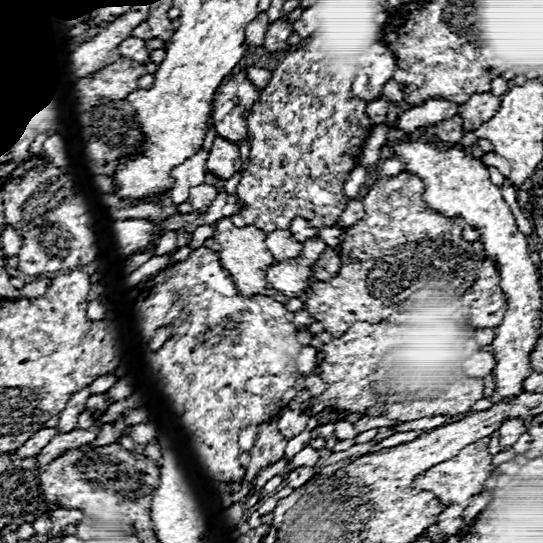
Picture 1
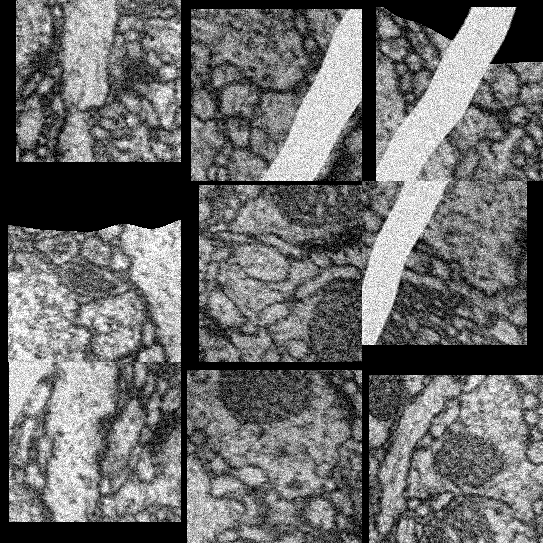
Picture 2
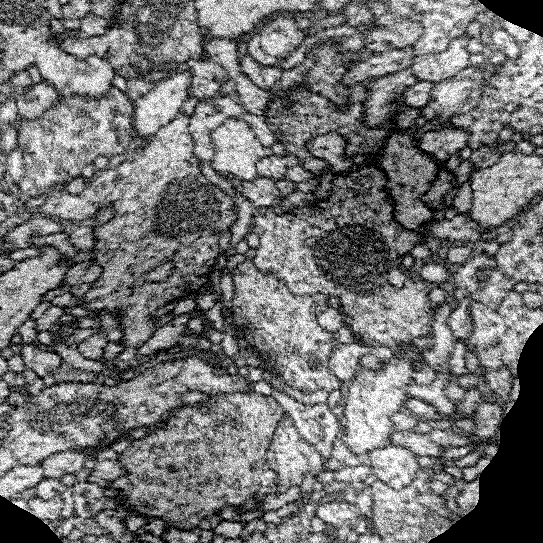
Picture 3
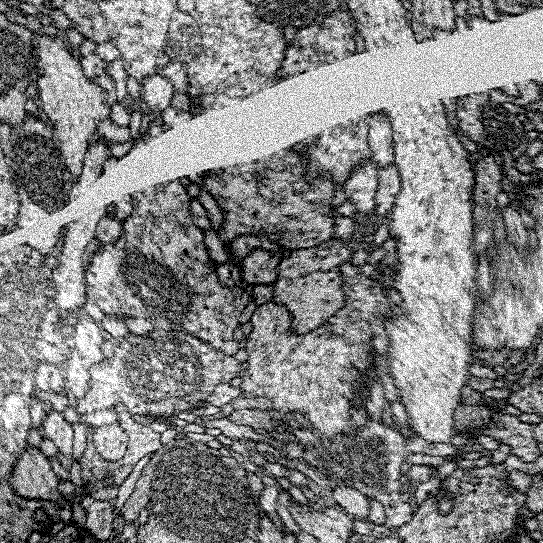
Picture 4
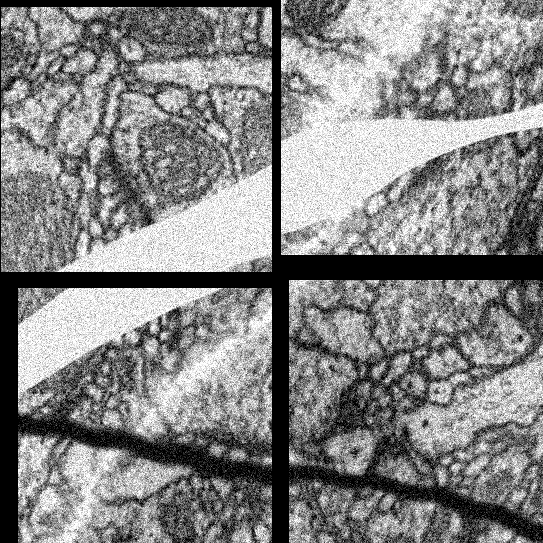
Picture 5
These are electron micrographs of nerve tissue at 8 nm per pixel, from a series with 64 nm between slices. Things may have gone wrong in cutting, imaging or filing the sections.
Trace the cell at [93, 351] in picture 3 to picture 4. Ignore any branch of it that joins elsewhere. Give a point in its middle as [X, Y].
[353, 502]

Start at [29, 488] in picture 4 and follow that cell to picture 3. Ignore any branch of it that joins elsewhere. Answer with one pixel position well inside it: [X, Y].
[394, 465]

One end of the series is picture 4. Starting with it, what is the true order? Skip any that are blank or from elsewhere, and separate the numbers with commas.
4, 2, 5, 1, 3

